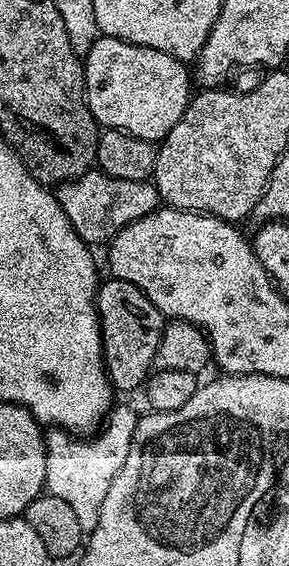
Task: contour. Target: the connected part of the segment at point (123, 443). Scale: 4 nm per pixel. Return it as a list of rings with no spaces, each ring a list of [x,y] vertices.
[[[113,405],[106,415],[106,421],[98,432],[91,436],[73,436],[69,431],[52,428],[47,431],[44,447],[46,448],[46,480],[47,493],[58,496],[58,500],[66,500],[70,508],[78,515],[78,524],[82,524],[85,532],[98,524],[98,512],[102,508],[102,500],[106,500],[106,491],[110,488],[110,480],[118,476],[122,464],[126,464],[126,455],[130,453],[130,440],[134,440],[137,411],[128,406]]]

